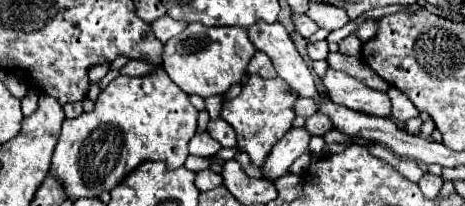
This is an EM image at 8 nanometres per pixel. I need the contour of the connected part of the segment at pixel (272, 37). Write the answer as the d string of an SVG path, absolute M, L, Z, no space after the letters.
M257 21L247 31L249 31L251 43L273 59L277 75L285 79L289 87L293 87L299 93L299 97L317 95L311 71L303 63L293 41L289 39L289 33L281 23Z

